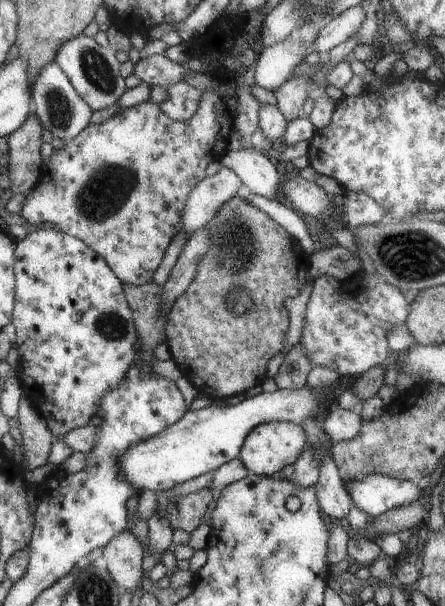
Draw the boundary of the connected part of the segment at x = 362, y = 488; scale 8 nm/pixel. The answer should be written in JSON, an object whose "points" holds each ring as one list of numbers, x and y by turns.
{"points":[[367,474,361,480,347,482,344,491,352,505,371,518,405,504,409,506,421,496,422,490,413,481]]}

